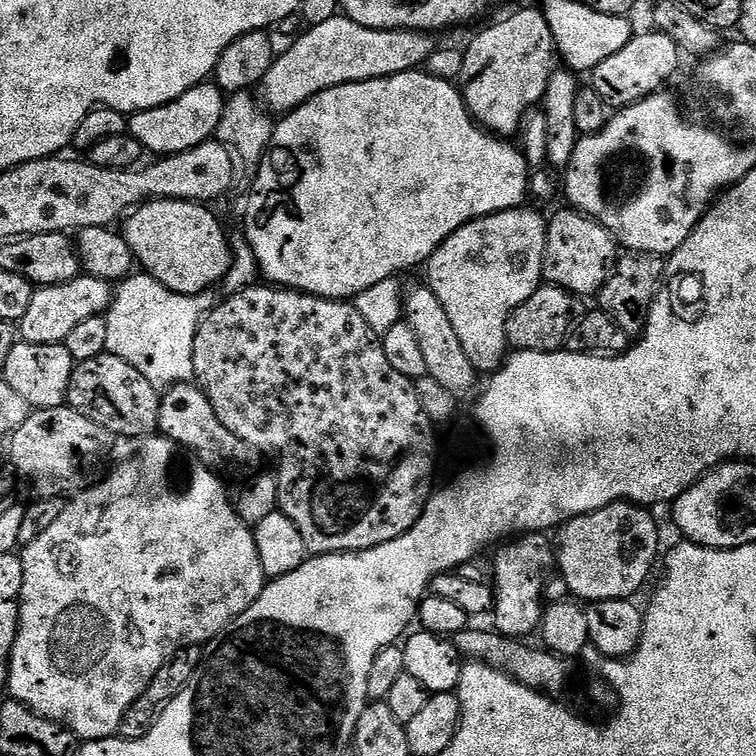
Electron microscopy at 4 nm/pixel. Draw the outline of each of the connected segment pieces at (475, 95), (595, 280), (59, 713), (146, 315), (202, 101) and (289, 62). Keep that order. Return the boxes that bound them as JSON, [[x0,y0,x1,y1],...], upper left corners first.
[[458,7,556,138],[544,210,618,298],[7,434,266,742],[106,274,213,390],[127,82,225,157],[262,14,438,114]]

